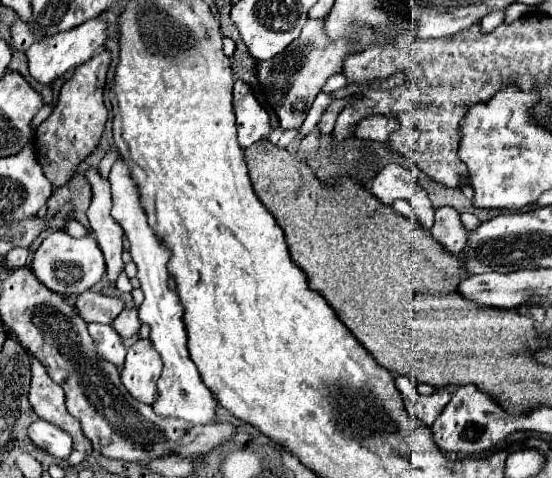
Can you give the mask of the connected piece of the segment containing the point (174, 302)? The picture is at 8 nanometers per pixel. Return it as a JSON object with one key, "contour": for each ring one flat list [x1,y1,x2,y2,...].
{"contour":[[117,154,115,164,109,172,109,184,113,194,113,208,111,216,121,224,125,230,131,248,131,260,137,266,137,278,141,280,141,290,145,294,145,302,139,306,139,318,151,328,151,344,159,352,163,360,163,374,157,382,159,388,159,400,153,404,153,410,161,416,175,416,181,420,187,420,191,424,213,424,213,416,217,416,217,402,209,388,203,384,197,366,193,364,189,350,187,350,187,334,183,324,183,306,181,300,177,300,177,290,169,286,169,248,165,242,155,234,155,230,147,222,145,208,141,204,137,182,131,178,129,164]]}

